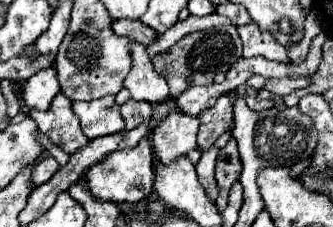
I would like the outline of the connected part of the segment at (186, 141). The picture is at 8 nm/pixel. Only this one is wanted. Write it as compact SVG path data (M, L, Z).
M166 98L160 104L168 104L170 108L168 114L158 122L158 134L152 134L152 144L160 162L168 164L176 156L188 154L188 150L198 148L198 118L184 114L172 98Z

